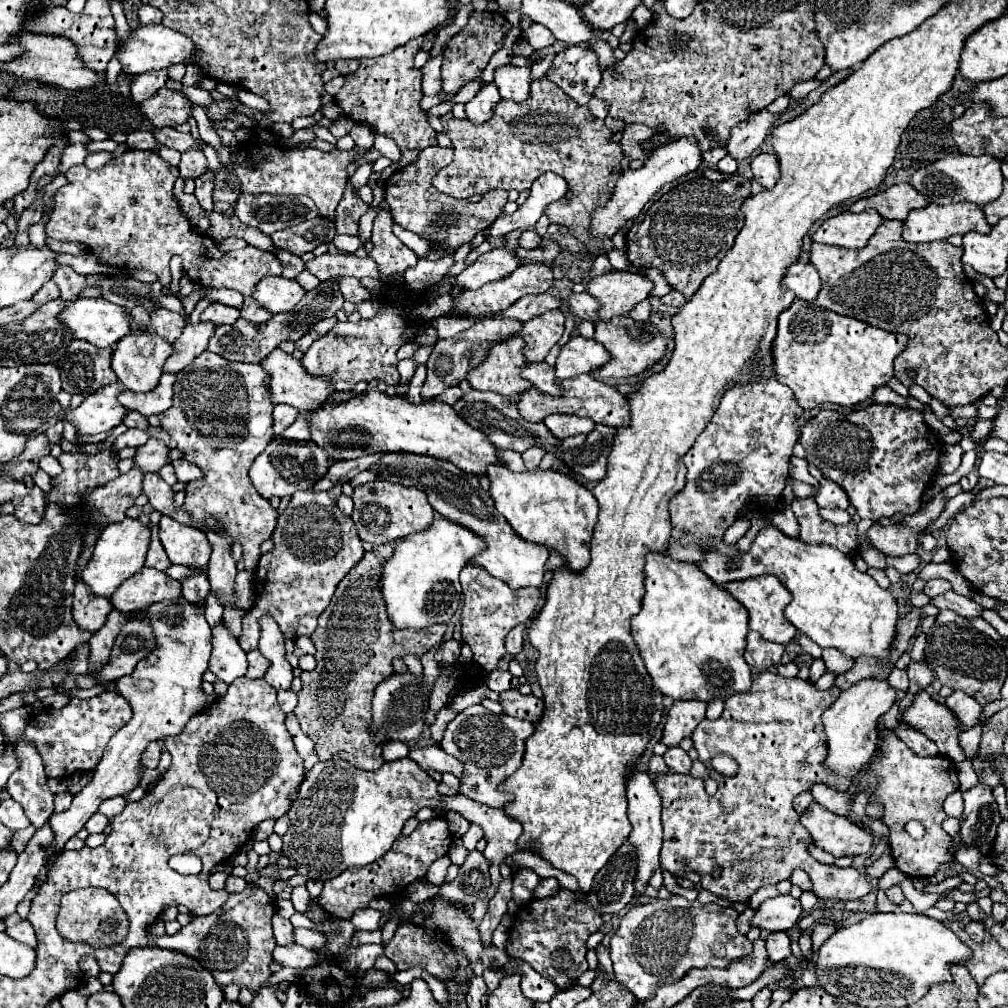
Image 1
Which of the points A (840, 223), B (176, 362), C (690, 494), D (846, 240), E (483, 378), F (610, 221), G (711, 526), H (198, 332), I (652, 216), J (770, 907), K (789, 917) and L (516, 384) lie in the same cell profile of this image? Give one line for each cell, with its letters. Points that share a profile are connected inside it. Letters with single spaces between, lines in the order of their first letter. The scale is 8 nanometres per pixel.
A D
B H
C G
E L
F
I
J K

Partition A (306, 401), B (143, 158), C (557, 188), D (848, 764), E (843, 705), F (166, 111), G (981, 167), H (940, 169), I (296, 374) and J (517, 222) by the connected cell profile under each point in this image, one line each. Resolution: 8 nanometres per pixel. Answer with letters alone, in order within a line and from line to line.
A I
B
C J
D E
F
G H

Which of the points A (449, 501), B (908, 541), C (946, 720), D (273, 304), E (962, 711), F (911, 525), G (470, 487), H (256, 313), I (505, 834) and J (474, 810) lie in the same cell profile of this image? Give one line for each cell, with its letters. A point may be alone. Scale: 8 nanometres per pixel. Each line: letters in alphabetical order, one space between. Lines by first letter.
A G
B F
C
D
E
H
I J

